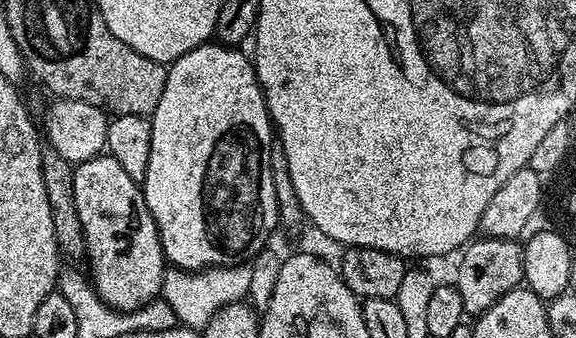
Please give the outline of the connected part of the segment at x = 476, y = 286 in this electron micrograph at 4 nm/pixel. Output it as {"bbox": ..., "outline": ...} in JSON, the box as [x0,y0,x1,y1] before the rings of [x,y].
{"bbox":[454,236,524,316],"outline":[[[480,236],[469,241],[460,256],[454,284],[458,292],[462,292],[465,315],[479,316],[486,313],[499,298],[506,296],[506,292],[517,289],[524,281],[524,247],[519,241]]]}

